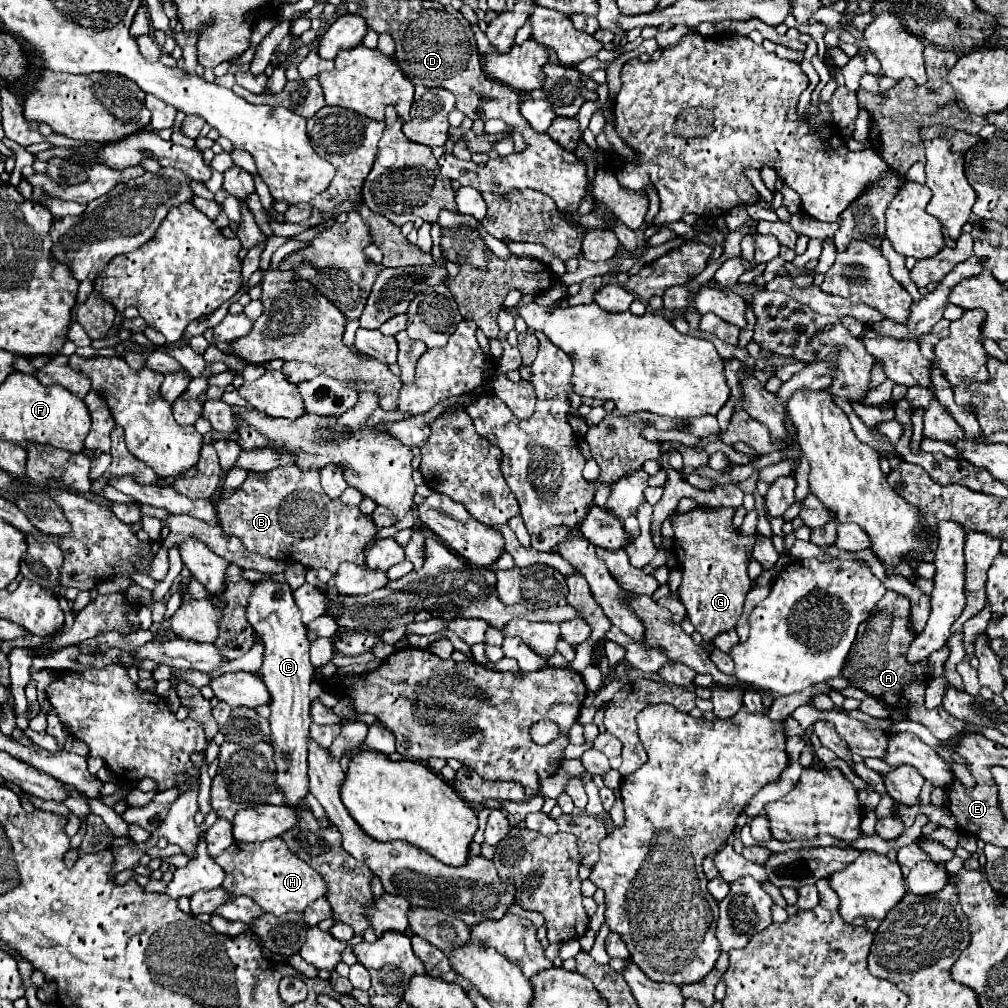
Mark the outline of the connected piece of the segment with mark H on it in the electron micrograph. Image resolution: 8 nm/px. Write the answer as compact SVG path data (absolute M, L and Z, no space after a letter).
M270 839L264 843L232 843L218 857L212 857L226 873L222 887L232 895L248 895L260 905L264 913L284 915L290 911L302 911L306 905L314 903L318 897L326 895L322 875L310 869L302 859L298 859L282 839Z

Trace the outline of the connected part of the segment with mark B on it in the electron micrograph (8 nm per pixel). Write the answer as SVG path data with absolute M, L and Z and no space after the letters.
M296 465L278 467L266 473L250 471L248 479L238 485L230 497L216 499L216 511L224 533L236 535L248 551L276 561L296 561L302 563L306 569L326 567L332 573L336 573L338 565L344 561L364 563L362 551L378 533L378 527L374 525L372 517L362 515L358 507L344 505L340 499L330 499L324 493L320 485L320 469L300 471Z

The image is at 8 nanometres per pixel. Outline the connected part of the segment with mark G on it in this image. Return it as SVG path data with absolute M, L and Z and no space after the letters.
M696 507L670 517L674 527L674 553L678 563L682 563L684 575L678 593L686 605L690 623L706 643L736 625L744 597L752 587L746 567L752 557L756 535L744 537L738 529L734 529L734 511L736 509L732 507Z

